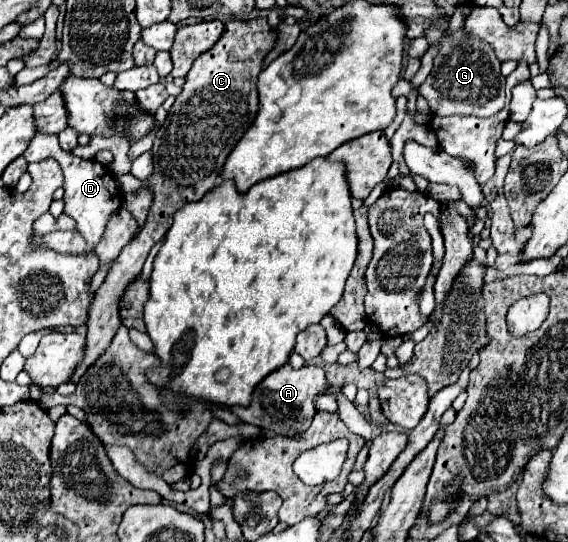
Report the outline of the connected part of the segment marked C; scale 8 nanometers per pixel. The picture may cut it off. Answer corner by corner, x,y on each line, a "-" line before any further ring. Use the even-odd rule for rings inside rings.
255,17
247,21
227,21
221,39
203,55
199,55
187,73
183,91
177,95
173,107
165,123
159,127
153,141
153,173
141,181
143,187
153,189
153,207
147,213
145,223
131,243
127,243
109,269
103,285
95,293
95,301
91,305
89,321
87,321
87,345
85,359
75,369
71,381
77,383
79,377
103,355
103,349
115,337
115,329
121,325
119,317
119,301
131,281
141,275
141,267
149,255
149,249
161,241
171,227
173,213
181,209
189,201
201,199
207,191
211,191
221,177
223,165
237,145
237,141
245,135
245,131
253,125
257,115
257,75
263,63
263,57
275,45
275,31
267,25
265,17

